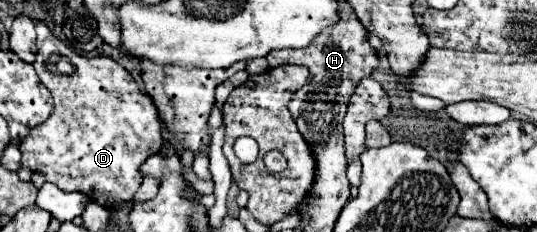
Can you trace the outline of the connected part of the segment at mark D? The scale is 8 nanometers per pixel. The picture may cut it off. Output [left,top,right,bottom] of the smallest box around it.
[18,23,162,207]

